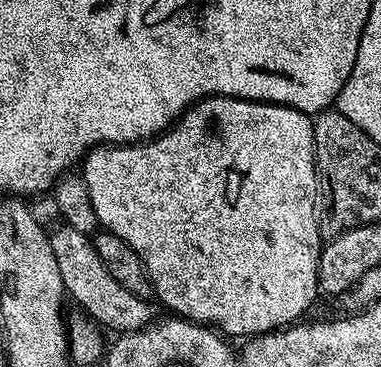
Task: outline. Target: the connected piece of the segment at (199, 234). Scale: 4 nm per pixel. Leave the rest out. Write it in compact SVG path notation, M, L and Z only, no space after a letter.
M217 96L203 98L189 107L166 133L159 134L149 142L95 146L80 163L80 177L88 190L88 200L92 200L92 212L96 212L99 227L105 233L120 236L120 240L124 240L124 244L128 244L128 248L140 256L154 285L154 298L162 301L170 309L167 311L171 315L188 318L199 324L213 324L223 335L235 334L245 339L297 323L305 315L302 313L313 304L314 297L319 297L318 265L324 239L318 231L320 187L318 170L314 167L314 124L311 115L291 106L277 106L271 102L249 102L243 98Z

